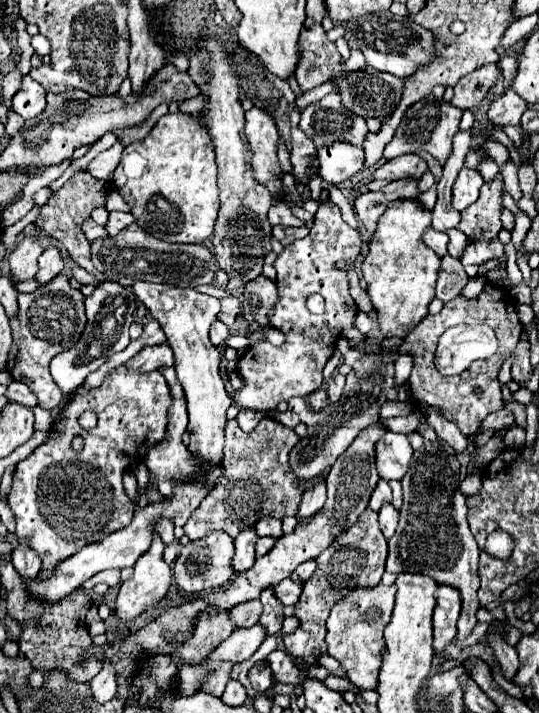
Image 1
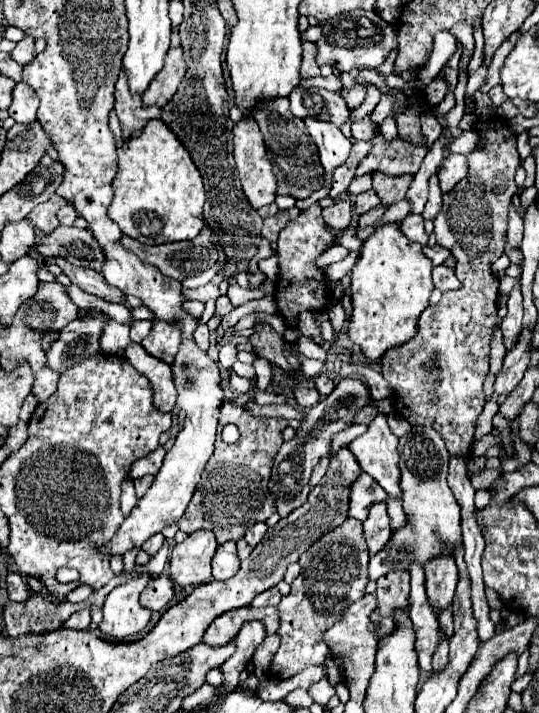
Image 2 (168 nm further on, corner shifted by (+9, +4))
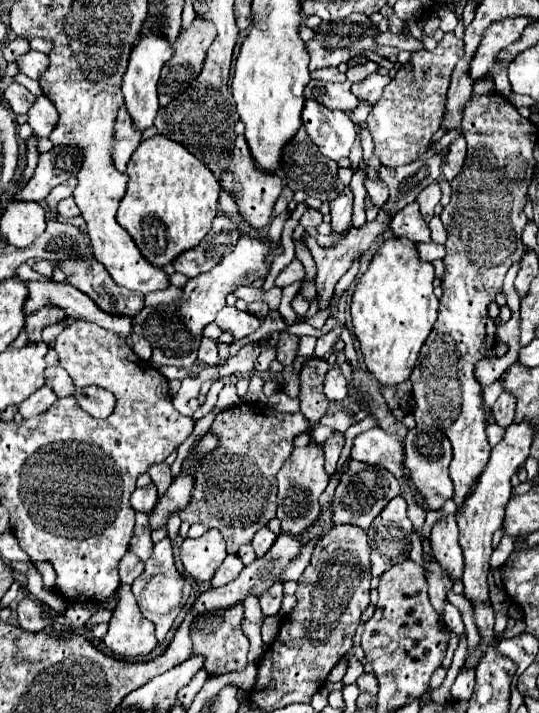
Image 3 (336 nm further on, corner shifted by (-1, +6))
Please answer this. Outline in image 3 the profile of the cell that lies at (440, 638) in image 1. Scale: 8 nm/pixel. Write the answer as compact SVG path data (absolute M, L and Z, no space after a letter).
M446 516L434 524L430 532L430 544L440 568L448 572L450 580L460 580L464 572L464 556L460 552L458 528L454 516Z

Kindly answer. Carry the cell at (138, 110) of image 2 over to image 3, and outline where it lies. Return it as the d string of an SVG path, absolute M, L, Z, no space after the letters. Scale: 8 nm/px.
M120 108L118 120L116 120L116 142L112 148L114 166L120 172L126 170L126 164L140 142L142 142L142 132L136 132L136 128L132 128L132 120L128 120L128 110Z

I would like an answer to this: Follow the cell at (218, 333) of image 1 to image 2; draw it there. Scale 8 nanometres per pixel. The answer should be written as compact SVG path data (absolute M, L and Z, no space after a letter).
M198 326L196 328L196 332L194 332L194 342L196 342L196 346L200 348L200 350L208 350L208 346L210 346L210 338L208 338L208 326Z

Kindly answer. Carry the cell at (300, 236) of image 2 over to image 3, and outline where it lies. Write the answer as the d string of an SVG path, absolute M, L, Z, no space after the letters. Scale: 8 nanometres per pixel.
M308 208L308 210L304 212L304 216L300 218L298 224L300 224L304 230L312 230L312 228L318 228L318 226L322 224L322 220L324 220L324 214L322 214L320 210Z

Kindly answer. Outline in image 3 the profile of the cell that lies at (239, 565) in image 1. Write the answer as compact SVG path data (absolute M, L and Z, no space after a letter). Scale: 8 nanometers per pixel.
M228 554L226 560L222 562L222 566L218 568L218 572L214 574L212 586L224 586L224 584L236 580L236 576L240 576L242 568L244 568L244 564L242 564L240 556L238 554Z

